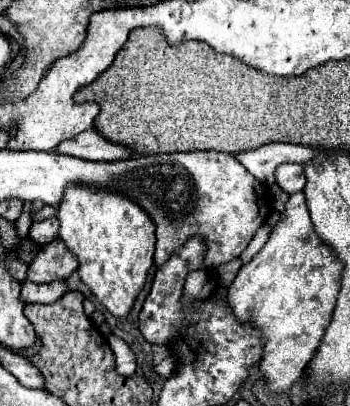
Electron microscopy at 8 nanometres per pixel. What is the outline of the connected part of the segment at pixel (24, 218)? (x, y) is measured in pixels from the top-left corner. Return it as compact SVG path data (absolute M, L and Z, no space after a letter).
M24 204L23 212L20 216L20 218L16 222L16 230L17 234L20 235L20 239L25 238L28 233L30 226L32 224L31 218L30 218L30 208L32 204Z

